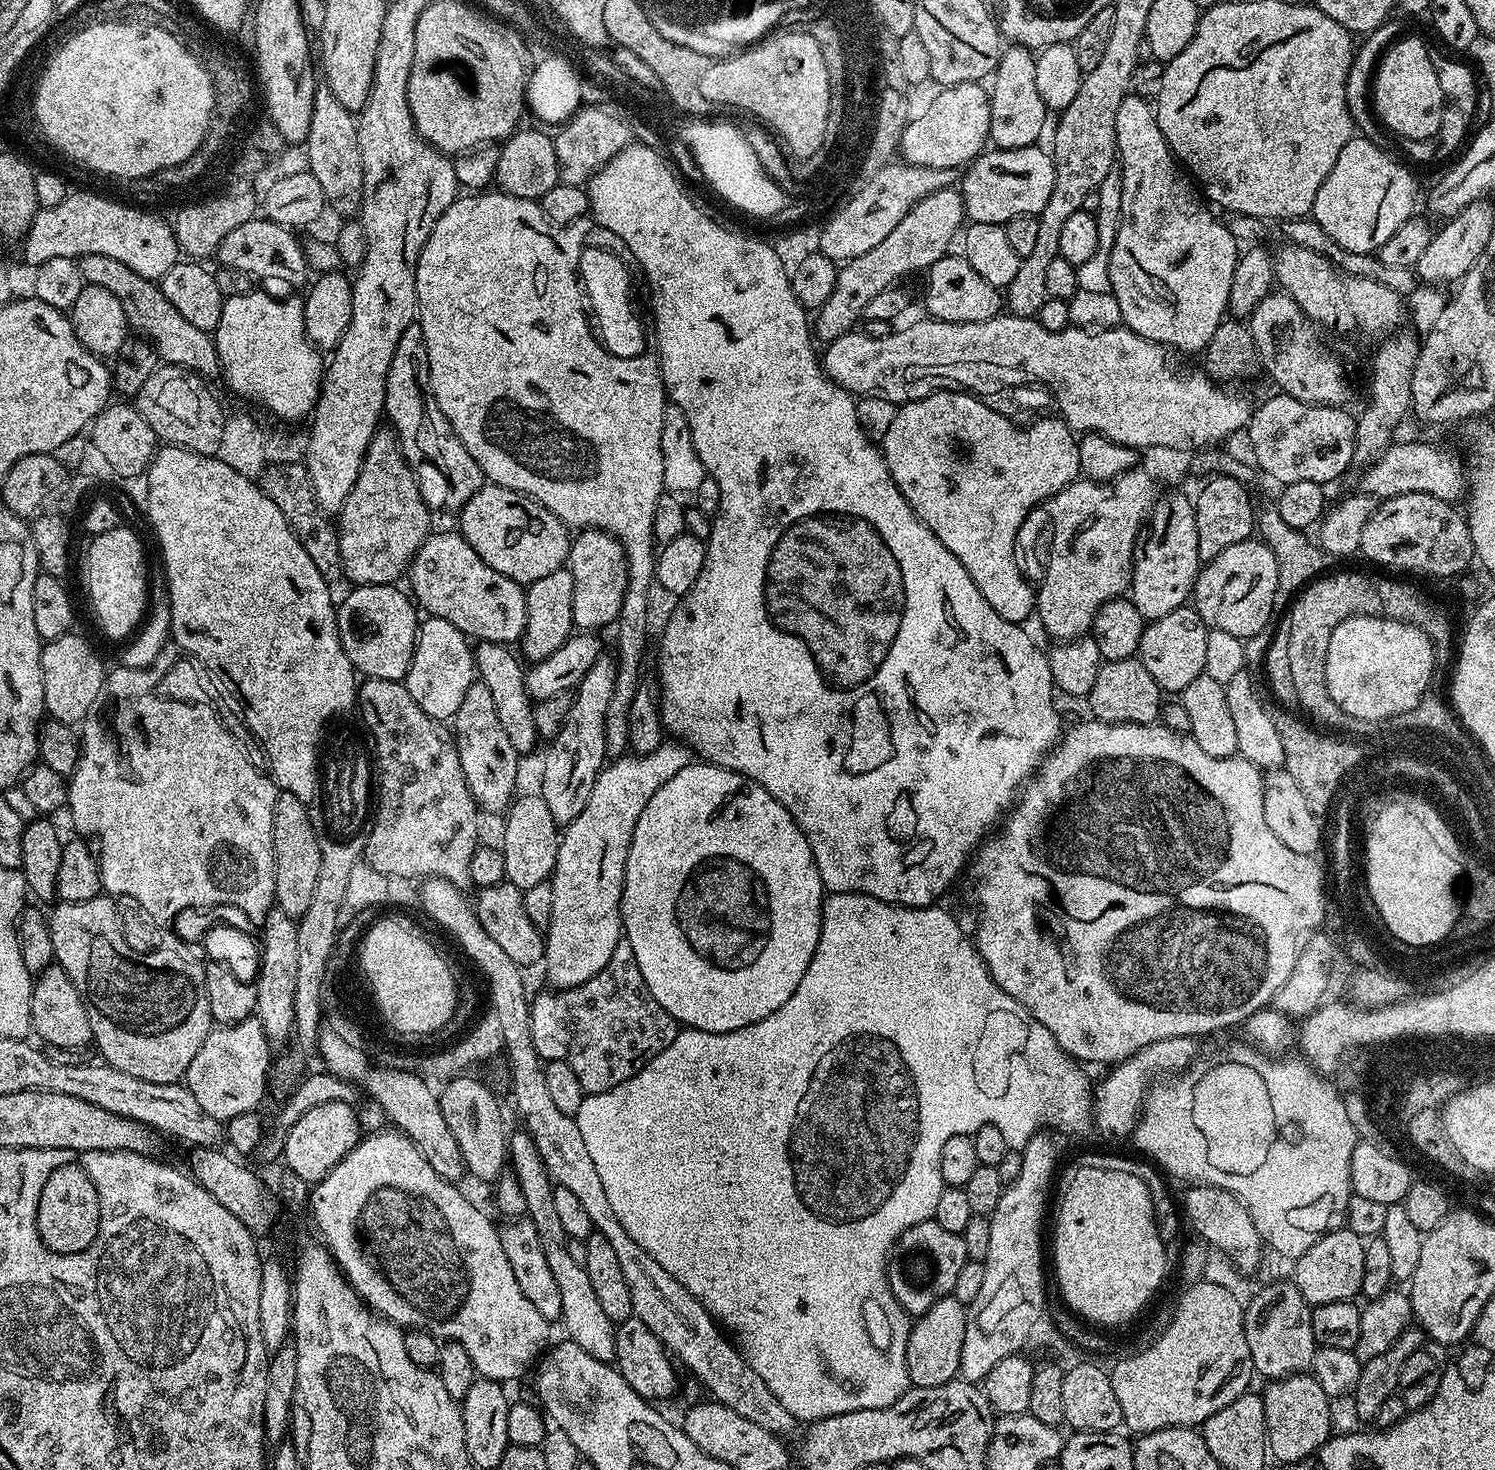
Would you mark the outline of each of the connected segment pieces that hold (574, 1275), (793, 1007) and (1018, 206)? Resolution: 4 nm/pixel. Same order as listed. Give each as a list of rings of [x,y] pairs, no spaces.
[[[523,1130],[507,1137],[508,1160],[510,1172],[516,1176],[526,1198],[526,1219],[534,1222],[534,1230],[538,1230],[538,1238],[542,1242],[542,1254],[546,1254],[546,1263],[550,1265],[550,1274],[554,1274],[554,1282],[558,1282],[558,1295],[562,1298],[562,1314],[560,1320],[564,1324],[563,1335],[573,1340],[590,1358],[598,1358],[602,1362],[612,1364],[616,1358],[616,1325],[602,1311],[602,1305],[594,1295],[590,1282],[590,1274],[586,1274],[583,1263],[572,1257],[567,1248],[570,1244],[566,1230],[562,1230],[562,1222],[554,1207],[553,1183],[544,1169],[537,1147],[530,1138],[530,1134]]]
[[[834,892],[825,895],[820,937],[814,950],[814,958],[810,958],[810,966],[806,966],[806,974],[802,974],[798,990],[794,990],[794,994],[790,994],[790,999],[783,1006],[778,1006],[778,1010],[774,1010],[770,1018],[762,1018],[762,1022],[754,1022],[750,1026],[742,1026],[742,1030],[729,1032],[703,1032],[697,1028],[685,1027],[677,1031],[674,1042],[670,1042],[670,1046],[666,1046],[666,1050],[662,1050],[662,1054],[658,1054],[649,1064],[642,1066],[638,1074],[605,1092],[585,1095],[582,1106],[578,1106],[575,1114],[578,1130],[582,1130],[582,1142],[586,1142],[590,1158],[594,1158],[594,1170],[598,1170],[598,1178],[606,1190],[606,1199],[614,1209],[614,1214],[618,1214],[618,1222],[622,1222],[626,1234],[630,1234],[630,1238],[634,1238],[634,1242],[638,1242],[638,1246],[642,1246],[642,1250],[646,1250],[646,1254],[650,1254],[650,1258],[654,1258],[654,1262],[658,1262],[658,1266],[662,1266],[662,1270],[666,1270],[670,1278],[682,1282],[682,1286],[686,1286],[686,1290],[690,1290],[690,1294],[694,1294],[694,1298],[698,1298],[704,1304],[708,1313],[731,1333],[744,1354],[744,1361],[758,1373],[758,1378],[762,1378],[762,1382],[769,1384],[770,1394],[774,1394],[774,1398],[778,1398],[778,1402],[782,1402],[782,1406],[786,1406],[786,1410],[790,1410],[790,1414],[798,1422],[821,1420],[834,1414],[846,1414],[850,1410],[863,1408],[874,1410],[890,1406],[903,1392],[908,1391],[910,1385],[906,1370],[906,1342],[910,1317],[904,1307],[896,1303],[894,1294],[890,1292],[888,1257],[893,1244],[903,1232],[910,1230],[910,1226],[918,1222],[926,1222],[934,1217],[938,1198],[946,1186],[942,1178],[942,1146],[946,1146],[950,1138],[971,1136],[982,1126],[993,1124],[998,1126],[998,1130],[1002,1130],[1002,1138],[1006,1138],[1009,1149],[1023,1150],[1026,1142],[1030,1142],[1030,1138],[1041,1131],[1043,1124],[1040,1123],[1051,1108],[1052,1120],[1060,1128],[1084,1128],[1090,1124],[1090,1113],[1094,1108],[1094,1084],[1093,1081],[1088,1081],[1087,1074],[1083,1072],[1085,1069],[1056,1045],[1054,1034],[1050,1034],[1050,1030],[1046,1030],[1042,1022],[1035,1020],[1017,1000],[1006,994],[1006,990],[997,986],[986,962],[980,957],[972,941],[960,929],[959,919],[940,907],[908,908],[905,904],[887,904],[885,900],[863,896],[860,892]]]
[[[1040,146],[981,151],[963,169],[958,191],[964,197],[964,215],[973,224],[1002,224],[1019,216],[1039,216],[1054,191],[1054,162]]]

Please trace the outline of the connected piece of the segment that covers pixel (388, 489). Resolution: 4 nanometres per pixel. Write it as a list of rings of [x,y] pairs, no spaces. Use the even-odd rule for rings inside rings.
[[[377,430],[374,434],[358,470],[358,482],[354,482],[350,498],[346,498],[338,513],[340,557],[344,560],[342,576],[345,581],[353,580],[351,583],[356,586],[396,584],[399,576],[409,571],[416,551],[433,527],[433,513],[422,498],[416,475],[404,461],[397,433],[387,431]]]

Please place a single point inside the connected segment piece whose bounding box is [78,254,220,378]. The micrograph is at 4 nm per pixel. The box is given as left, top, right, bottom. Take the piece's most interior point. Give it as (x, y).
(176, 342)

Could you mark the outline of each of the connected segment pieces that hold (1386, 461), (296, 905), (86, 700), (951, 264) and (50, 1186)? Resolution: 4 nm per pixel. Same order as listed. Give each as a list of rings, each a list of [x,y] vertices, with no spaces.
[[[1393,442],[1378,459],[1363,469],[1364,477],[1360,484],[1365,493],[1375,496],[1377,501],[1389,500],[1398,494],[1414,494],[1425,492],[1434,494],[1434,498],[1442,498],[1456,502],[1465,495],[1466,476],[1460,468],[1440,448],[1431,448],[1428,444],[1399,444]]]
[[[280,792],[272,811],[275,907],[281,908],[294,921],[304,916],[310,902],[313,902],[318,872],[321,869],[318,828],[310,820],[308,807],[305,801],[294,798],[294,794]]]
[[[76,635],[59,636],[56,640],[47,641],[40,649],[44,711],[51,719],[71,726],[87,718],[100,691],[103,693],[106,688],[106,667],[96,657],[95,650]]]
[[[945,254],[938,262],[934,262],[932,267],[927,269],[926,277],[928,281],[924,284],[924,308],[929,317],[942,322],[982,322],[989,320],[995,316],[1001,315],[1002,312],[1002,296],[993,284],[986,282],[984,278],[976,270],[974,266],[970,266],[970,262],[964,259],[963,255]]]
[[[64,1164],[53,1174],[47,1176],[46,1184],[40,1188],[38,1212],[36,1214],[36,1228],[43,1244],[56,1253],[80,1253],[92,1244],[97,1236],[98,1222],[100,1221],[100,1203],[93,1183],[78,1164]]]

